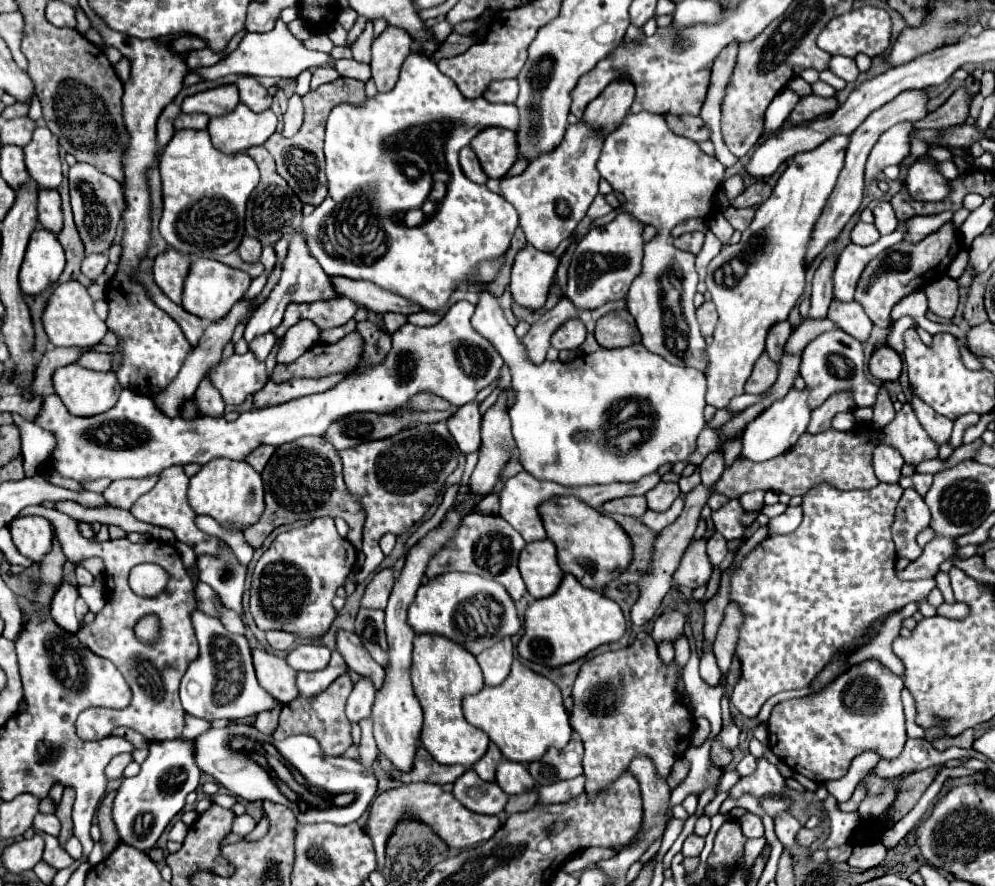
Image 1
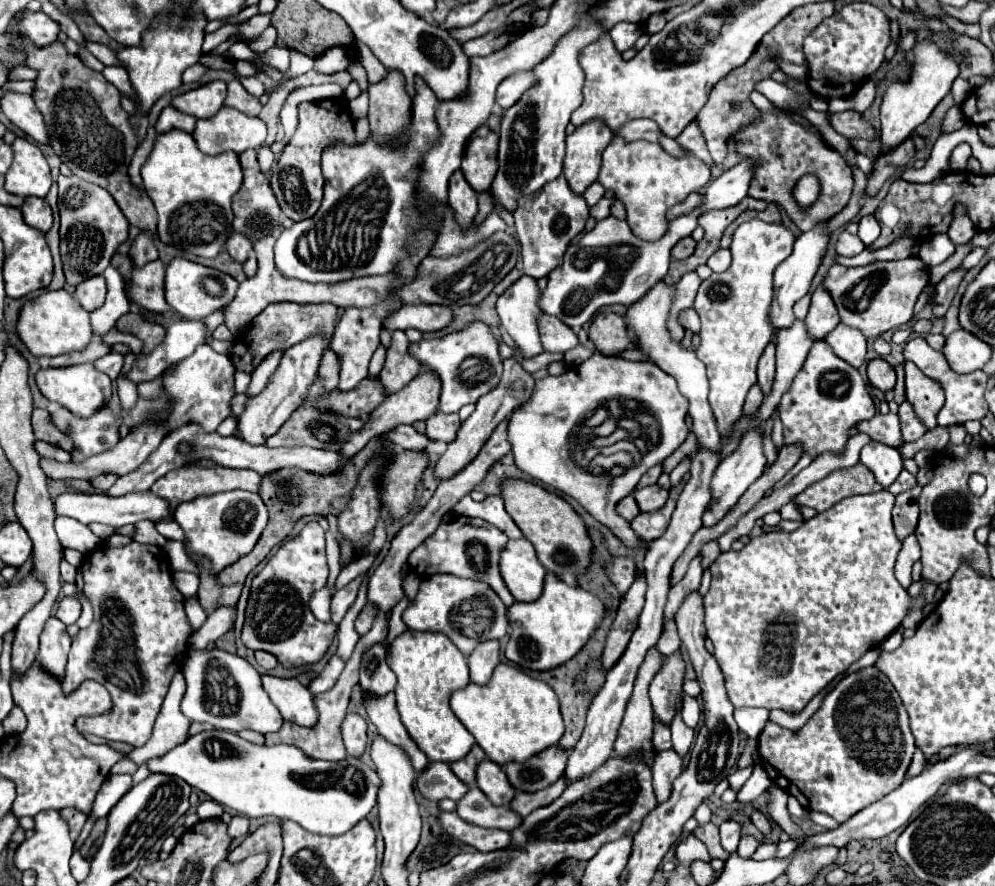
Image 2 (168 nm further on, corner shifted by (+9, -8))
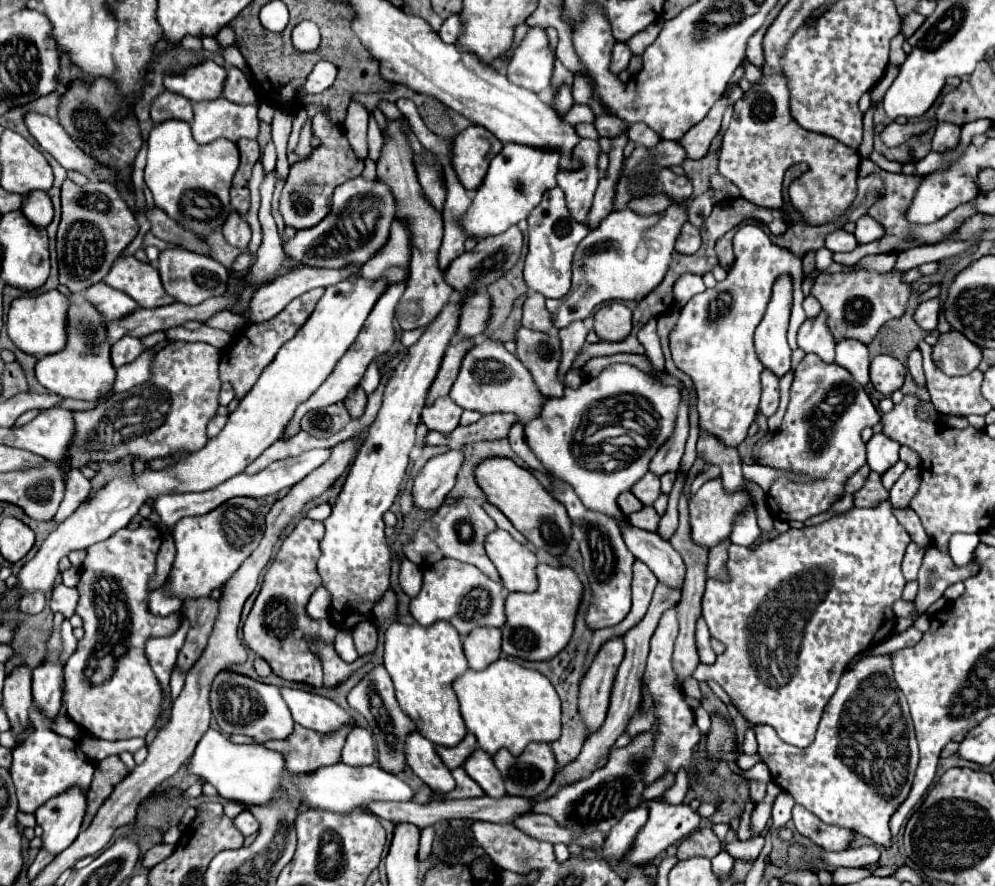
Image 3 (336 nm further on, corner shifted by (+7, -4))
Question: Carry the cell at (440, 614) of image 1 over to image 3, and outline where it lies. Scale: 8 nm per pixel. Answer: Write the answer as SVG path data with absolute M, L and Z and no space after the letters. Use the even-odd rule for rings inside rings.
M441 559L425 571L421 593L411 599L409 611L423 627L429 627L437 621L449 621L459 635L469 635L477 627L501 629L505 625L505 595L505 587L491 581L477 567L459 563L455 559Z

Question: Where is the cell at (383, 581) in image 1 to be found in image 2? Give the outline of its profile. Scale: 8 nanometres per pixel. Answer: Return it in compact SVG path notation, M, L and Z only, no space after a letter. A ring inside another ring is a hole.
M367 603L367 605L365 605L365 609L361 611L361 615L359 615L359 617L357 617L357 621L355 621L355 631L357 631L359 635L365 635L365 633L371 629L373 619L375 619L375 609Z

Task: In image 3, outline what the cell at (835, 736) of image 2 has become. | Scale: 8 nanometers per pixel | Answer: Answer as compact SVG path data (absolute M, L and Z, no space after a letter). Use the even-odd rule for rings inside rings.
M887 655L861 659L853 669L843 673L835 695L825 705L815 741L809 747L799 749L785 743L769 725L757 727L757 743L759 755L769 767L773 781L785 793L793 795L799 805L815 813L827 825L853 829L883 847L891 845L889 817L909 795L915 767L919 761L919 749L907 699L893 679L893 669L889 665Z

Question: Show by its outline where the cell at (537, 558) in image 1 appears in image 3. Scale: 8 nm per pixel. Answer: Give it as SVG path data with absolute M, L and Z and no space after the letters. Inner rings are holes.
M497 529L485 539L485 549L509 591L537 591L539 561L527 545L515 541L507 531Z

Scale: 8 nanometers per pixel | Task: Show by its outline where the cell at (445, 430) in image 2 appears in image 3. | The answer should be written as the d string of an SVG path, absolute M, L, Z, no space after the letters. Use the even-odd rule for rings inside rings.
M439 397L431 405L431 409L423 409L421 417L429 429L439 433L451 433L459 425L461 413L463 409L457 403L449 401L449 397Z

